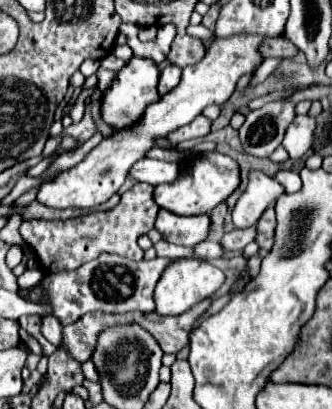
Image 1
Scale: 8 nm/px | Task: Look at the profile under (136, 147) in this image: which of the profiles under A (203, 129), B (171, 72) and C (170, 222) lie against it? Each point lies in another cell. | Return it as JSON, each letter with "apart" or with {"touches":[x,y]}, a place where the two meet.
{"A":{"touches":[183,125]},"B":{"touches":[176,84]},"C":"apart"}

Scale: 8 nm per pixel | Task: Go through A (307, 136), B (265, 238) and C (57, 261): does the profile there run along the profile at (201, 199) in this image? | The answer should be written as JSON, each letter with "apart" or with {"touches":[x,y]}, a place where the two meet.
{"A":"apart","B":"apart","C":{"touches":[154,200]}}

